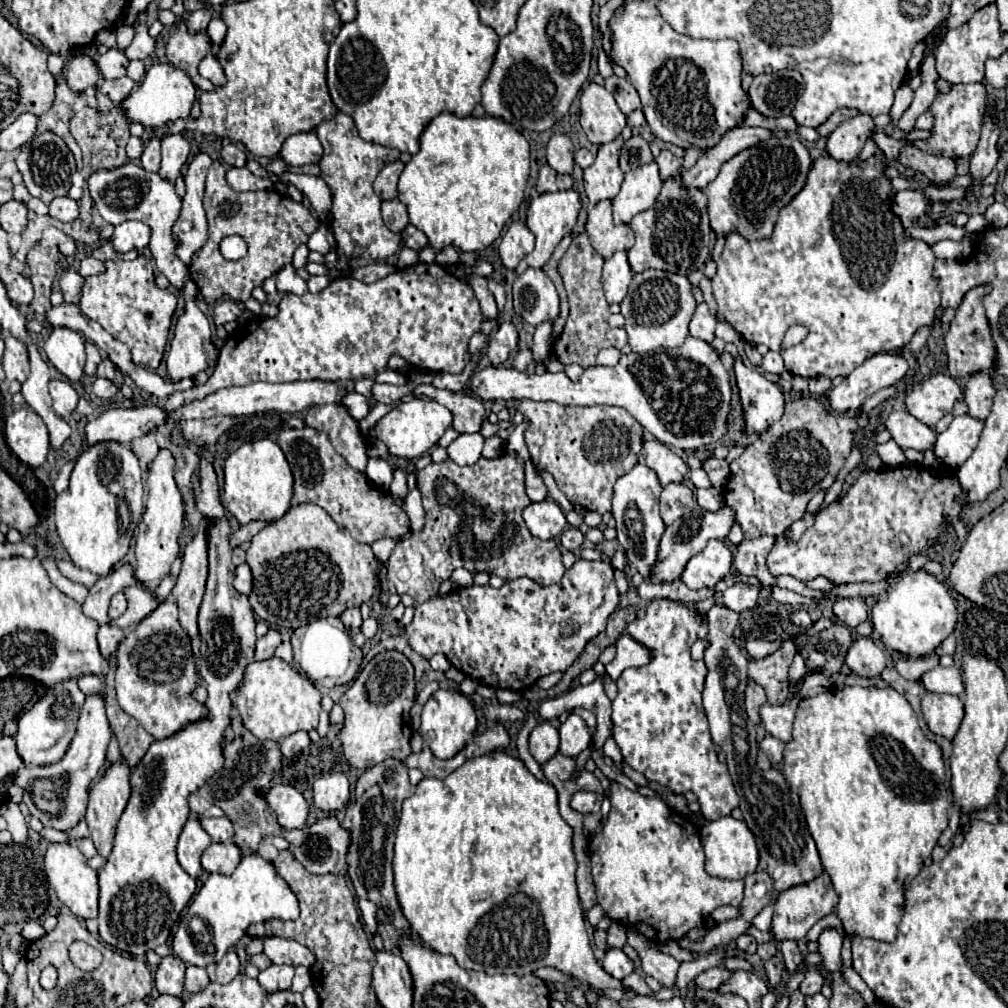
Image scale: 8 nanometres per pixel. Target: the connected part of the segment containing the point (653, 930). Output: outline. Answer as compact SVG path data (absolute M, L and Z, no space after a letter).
M612 782L610 804L612 808L602 832L598 832L590 842L596 900L610 920L620 922L626 928L638 928L638 932L648 940L664 944L668 940L680 940L692 928L706 922L718 906L740 906L744 898L744 880L722 880L710 876L704 870L704 850L696 826L692 832L692 826L680 814L672 812L666 802L642 796L618 782Z

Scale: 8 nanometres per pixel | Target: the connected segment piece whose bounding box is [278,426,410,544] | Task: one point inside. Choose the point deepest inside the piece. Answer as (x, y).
(321, 476)

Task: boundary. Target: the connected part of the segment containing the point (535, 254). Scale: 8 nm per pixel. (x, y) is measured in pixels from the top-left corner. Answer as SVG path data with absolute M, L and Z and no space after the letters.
M564 190L564 192L548 192L548 194L540 194L538 198L534 198L528 206L528 214L526 214L526 226L530 228L530 232L536 238L536 246L534 250L528 254L516 267L517 275L521 275L529 267L541 268L552 258L554 248L558 246L558 242L574 228L576 218L580 212L580 196L574 190Z

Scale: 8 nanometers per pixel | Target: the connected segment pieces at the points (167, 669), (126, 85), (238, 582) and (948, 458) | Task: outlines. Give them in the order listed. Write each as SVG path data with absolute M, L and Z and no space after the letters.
M164 600L148 618L144 618L140 626L120 642L116 656L118 704L156 740L170 738L188 724L210 718L208 708L192 696L200 676L196 672L190 638L178 622L178 606L174 600Z
M124 76L124 78L118 78L118 80L104 80L104 86L102 86L100 90L102 90L114 104L120 104L120 102L124 102L124 100L132 94L134 86L136 86L136 82L134 82L132 78L128 78L128 76Z
M248 564L236 566L236 572L234 572L234 588L240 594L246 594L246 596L252 592L252 574L250 574L250 566Z
M970 414L956 416L946 432L938 434L934 454L942 466L958 468L976 448L980 434L984 430L984 420L978 420Z

